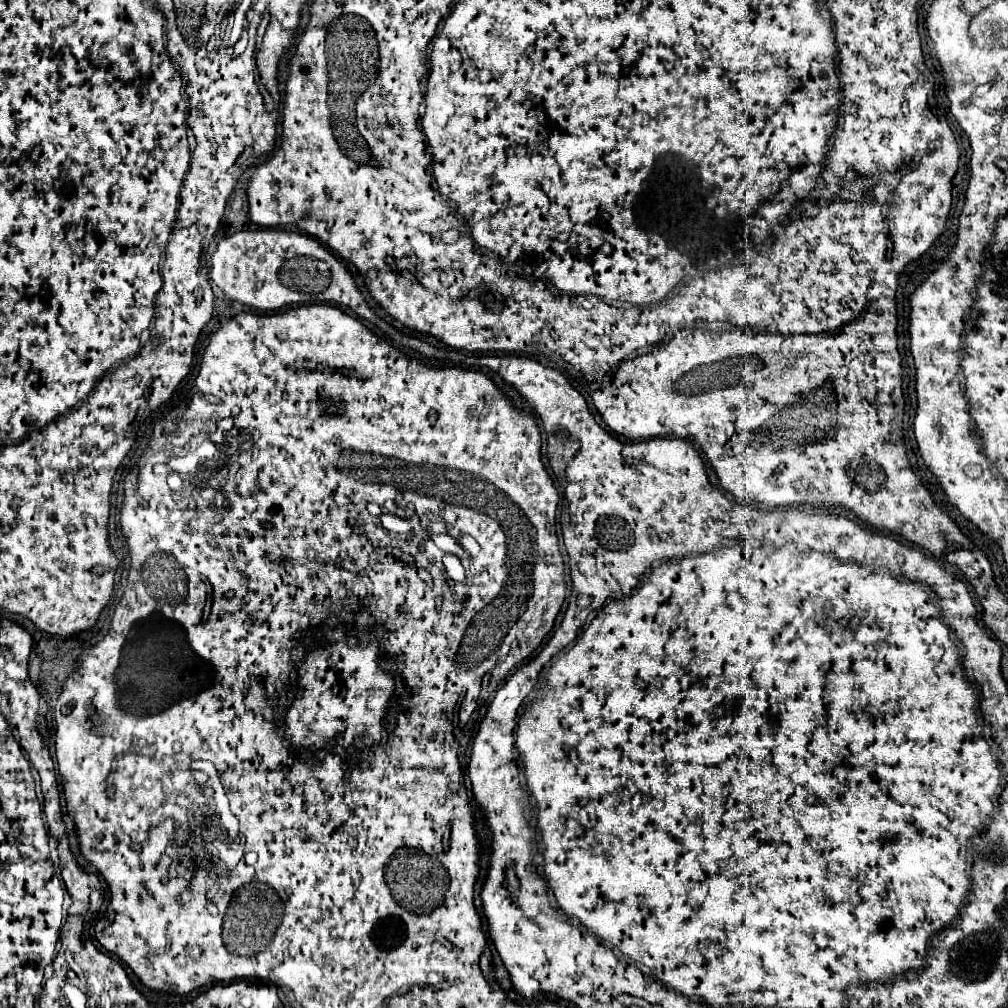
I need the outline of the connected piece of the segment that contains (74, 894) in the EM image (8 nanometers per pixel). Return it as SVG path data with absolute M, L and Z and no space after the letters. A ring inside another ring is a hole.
M75 860L68 862L61 867L60 874L62 880L65 881L66 891L69 891L72 899L68 912L70 915L78 916L89 911L91 890L96 889L103 895L103 889L96 874L84 872L76 865Z

